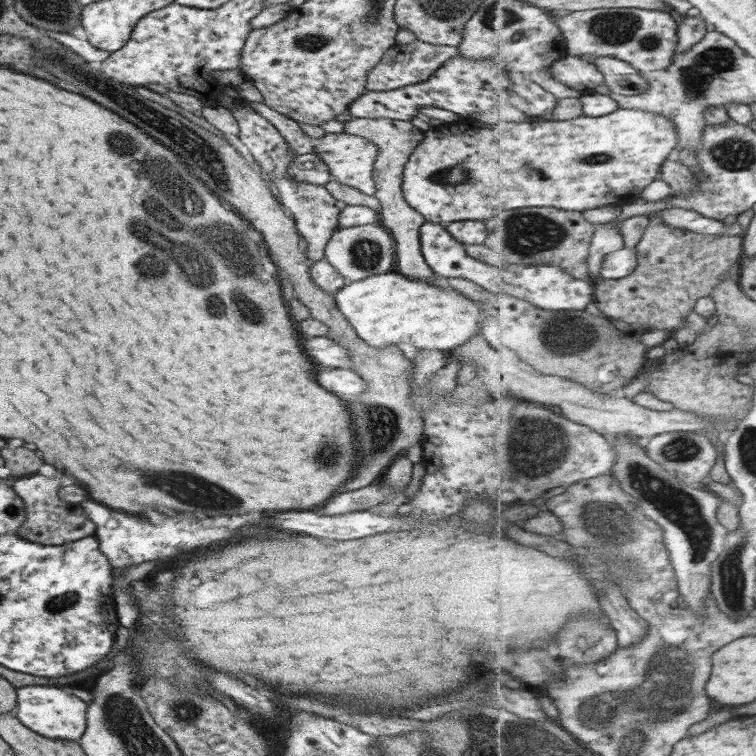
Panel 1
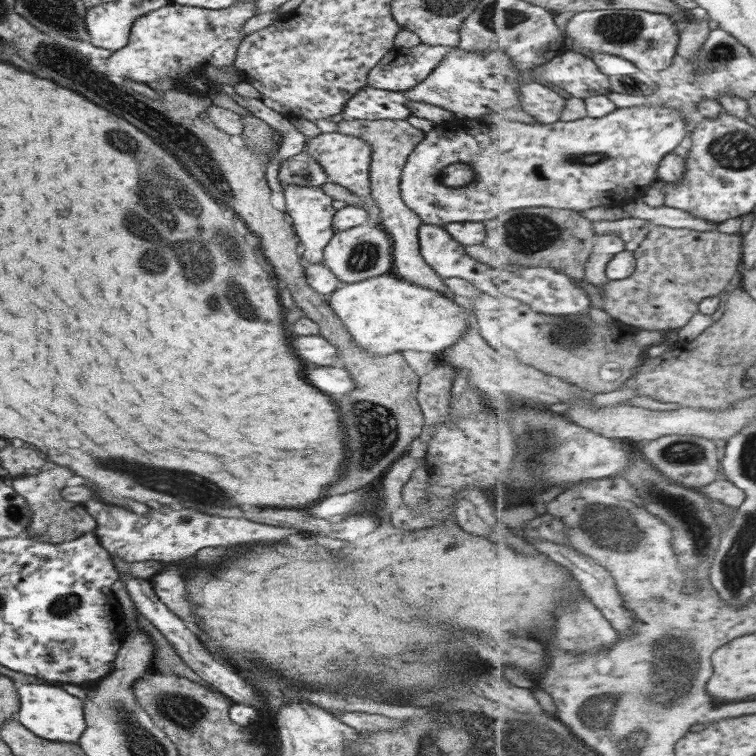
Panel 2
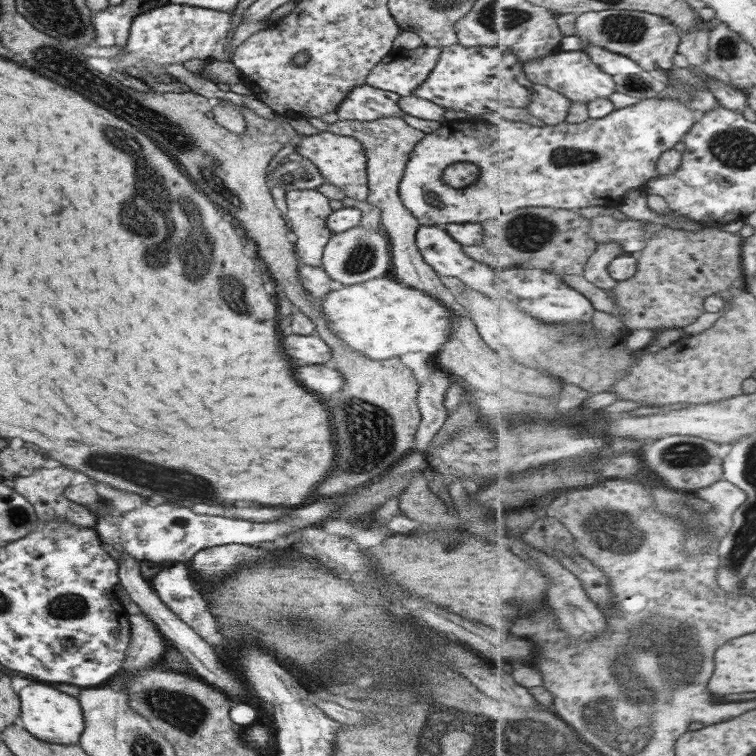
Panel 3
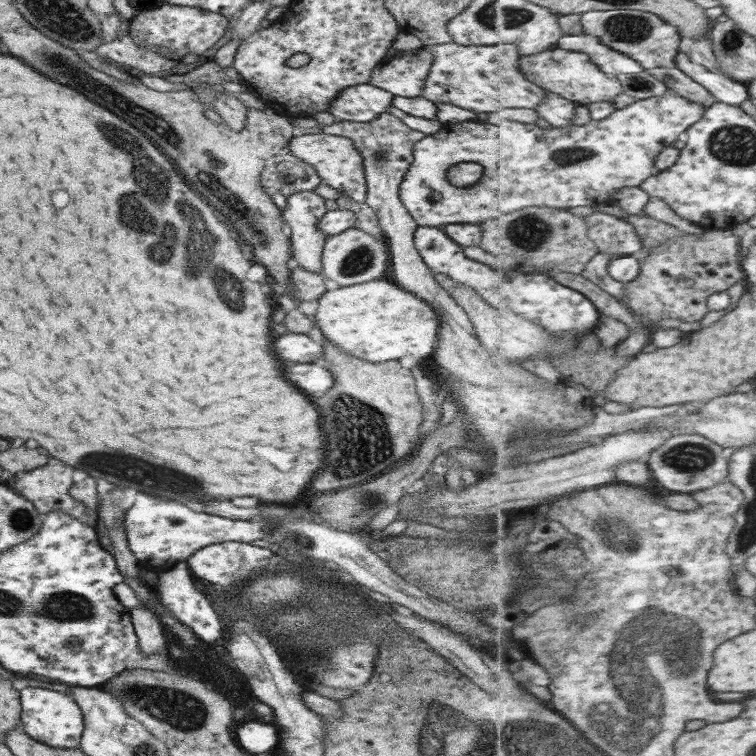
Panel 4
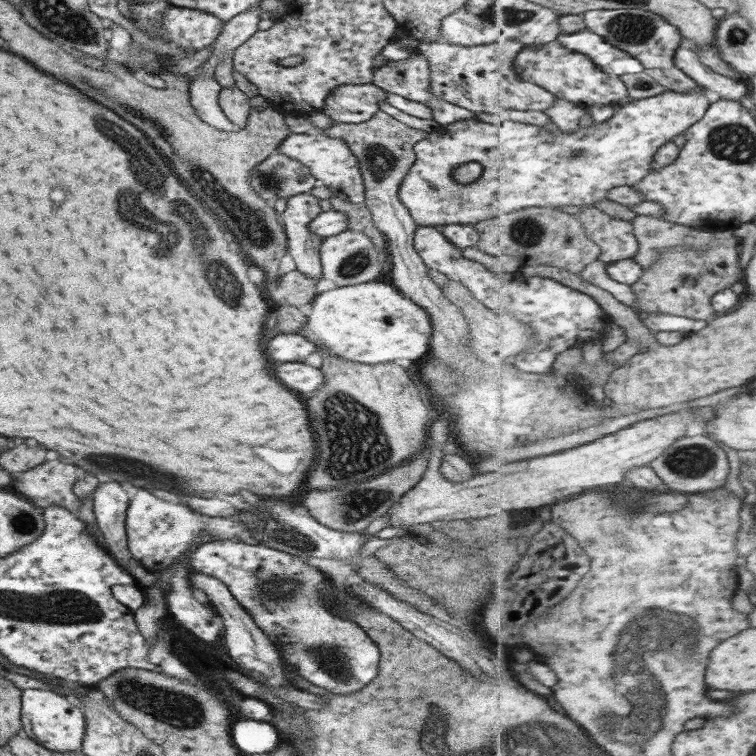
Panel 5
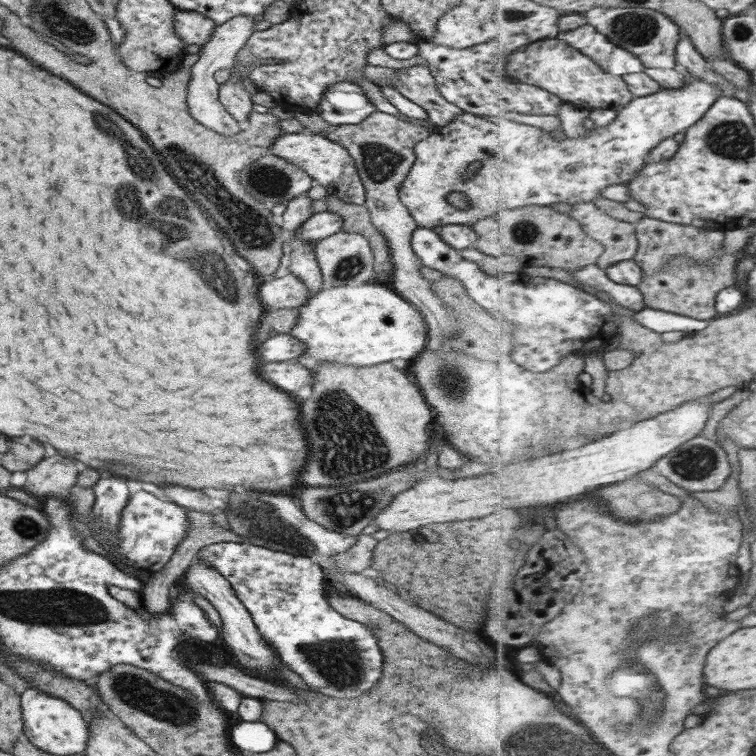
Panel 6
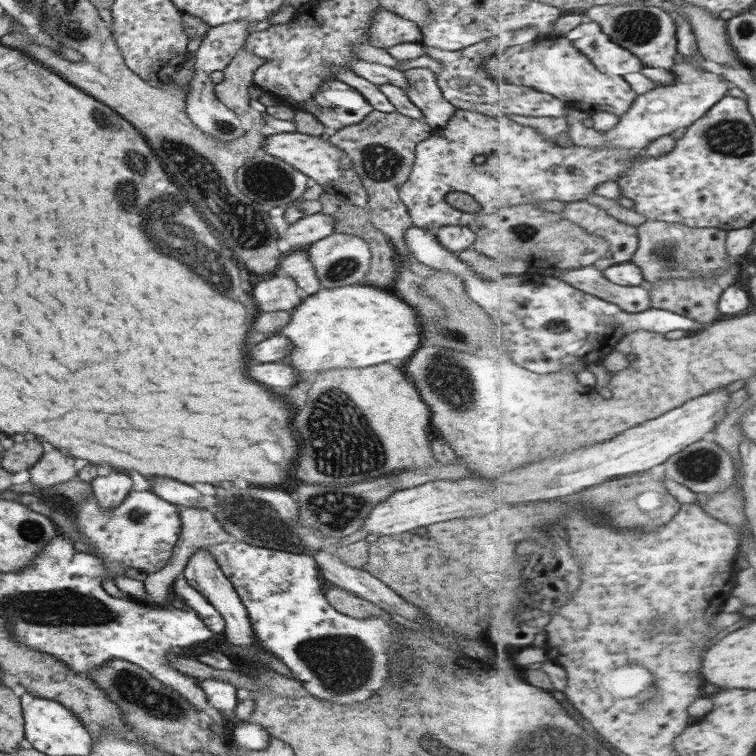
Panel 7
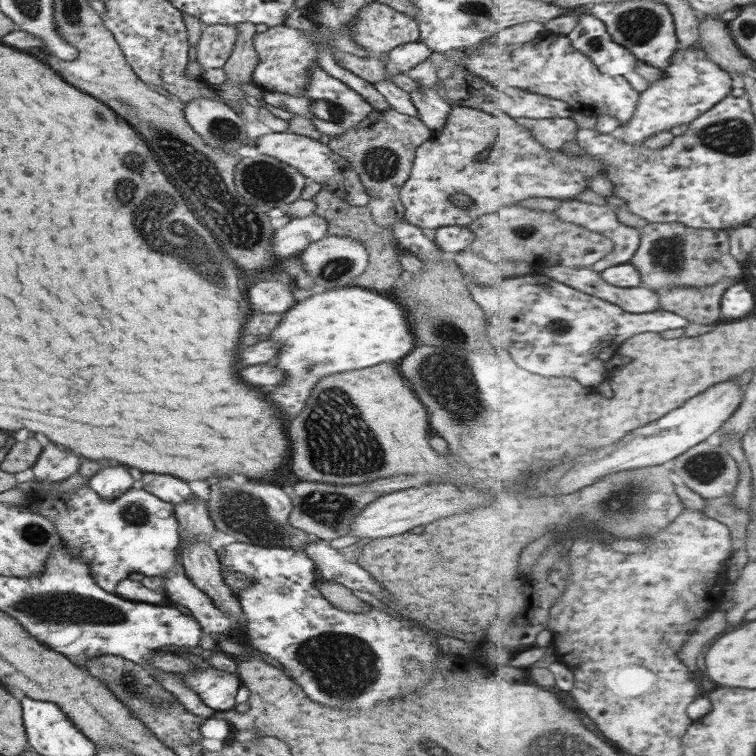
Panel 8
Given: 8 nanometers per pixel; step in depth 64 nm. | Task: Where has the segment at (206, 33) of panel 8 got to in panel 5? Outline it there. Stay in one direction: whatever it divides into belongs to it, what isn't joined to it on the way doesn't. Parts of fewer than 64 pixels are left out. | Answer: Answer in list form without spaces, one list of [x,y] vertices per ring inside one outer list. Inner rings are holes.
[[[259,6],[252,7],[252,9],[241,12],[235,17],[232,17],[230,20],[224,21],[224,28],[222,28],[222,32],[220,32],[216,40],[210,44],[213,48],[212,55],[210,55],[206,63],[196,68],[199,75],[190,82],[190,102],[192,103],[192,107],[196,109],[196,113],[198,113],[198,116],[202,119],[202,121],[217,130],[236,133],[239,128],[236,128],[236,126],[231,124],[232,122],[226,118],[226,114],[224,114],[222,108],[220,108],[218,99],[222,88],[216,80],[211,78],[211,73],[214,72],[215,68],[224,58],[234,54],[238,45],[242,45],[243,42],[246,42],[246,40],[258,31],[258,22],[261,20],[261,12],[262,11]]]

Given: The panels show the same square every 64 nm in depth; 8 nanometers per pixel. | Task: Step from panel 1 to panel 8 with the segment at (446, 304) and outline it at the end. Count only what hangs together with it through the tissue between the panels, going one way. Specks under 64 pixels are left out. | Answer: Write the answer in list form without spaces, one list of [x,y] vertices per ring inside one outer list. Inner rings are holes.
[[[355,285],[326,290],[298,300],[276,326],[268,330],[269,340],[280,342],[276,366],[286,372],[286,382],[268,398],[282,410],[286,420],[298,416],[308,392],[322,376],[347,370],[367,369],[382,362],[398,363],[415,349],[415,337],[406,309],[393,295]]]

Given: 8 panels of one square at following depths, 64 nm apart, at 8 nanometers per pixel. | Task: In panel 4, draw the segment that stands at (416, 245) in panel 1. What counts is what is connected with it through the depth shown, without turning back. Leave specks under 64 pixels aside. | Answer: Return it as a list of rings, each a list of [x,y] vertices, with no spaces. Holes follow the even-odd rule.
[[[390,113],[378,114],[370,122],[337,121],[323,128],[323,133],[334,136],[343,136],[354,141],[354,146],[364,163],[364,174],[367,186],[368,206],[376,209],[378,224],[386,238],[386,245],[390,256],[390,272],[394,283],[414,293],[416,297],[432,305],[440,317],[440,330],[438,330],[438,342],[434,346],[435,362],[446,368],[450,374],[458,378],[475,373],[478,362],[489,366],[489,356],[478,337],[478,329],[466,312],[456,304],[456,300],[450,296],[451,292],[445,290],[434,278],[435,273],[422,260],[416,249],[413,238],[419,224],[412,218],[408,209],[399,198],[399,186],[404,175],[413,161],[413,146],[425,137],[422,132],[408,128],[404,122]]]

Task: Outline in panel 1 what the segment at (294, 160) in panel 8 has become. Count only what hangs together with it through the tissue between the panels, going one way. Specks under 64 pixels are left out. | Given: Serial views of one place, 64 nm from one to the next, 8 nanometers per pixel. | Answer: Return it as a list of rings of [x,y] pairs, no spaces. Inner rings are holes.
[[[326,133],[323,137],[316,138],[315,143],[314,153],[328,165],[332,180],[361,190],[368,196],[374,196],[376,192],[374,162],[378,154],[374,143],[367,138],[348,133]]]

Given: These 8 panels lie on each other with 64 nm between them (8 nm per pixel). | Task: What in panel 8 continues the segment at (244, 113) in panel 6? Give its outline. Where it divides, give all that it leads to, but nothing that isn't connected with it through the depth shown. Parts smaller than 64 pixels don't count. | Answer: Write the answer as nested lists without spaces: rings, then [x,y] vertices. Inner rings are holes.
[[[238,23],[238,36],[234,42],[234,48],[230,58],[223,67],[228,81],[223,85],[211,86],[215,94],[226,100],[226,105],[231,109],[241,110],[245,93],[240,90],[239,84],[252,82],[252,76],[260,58],[254,48],[254,35],[257,33],[254,23]]]

